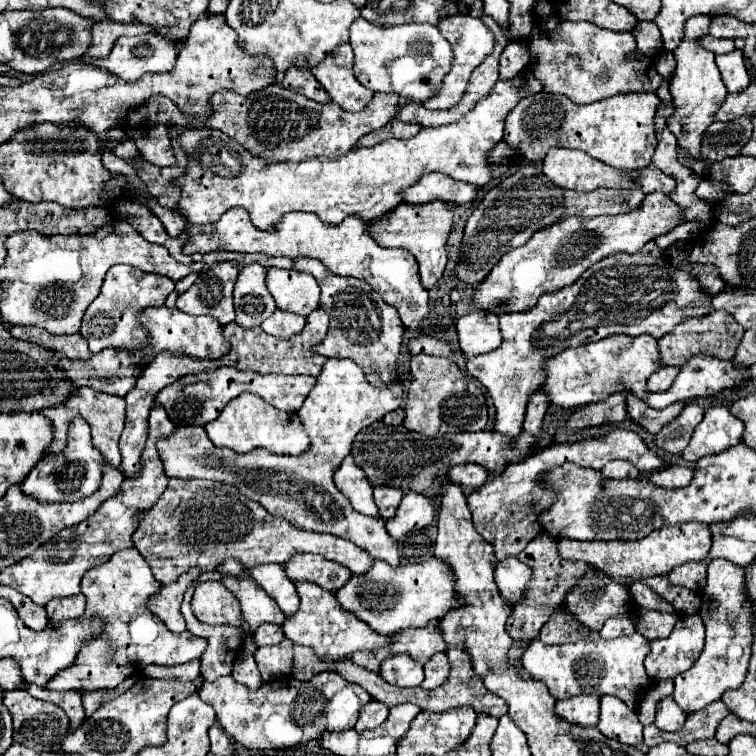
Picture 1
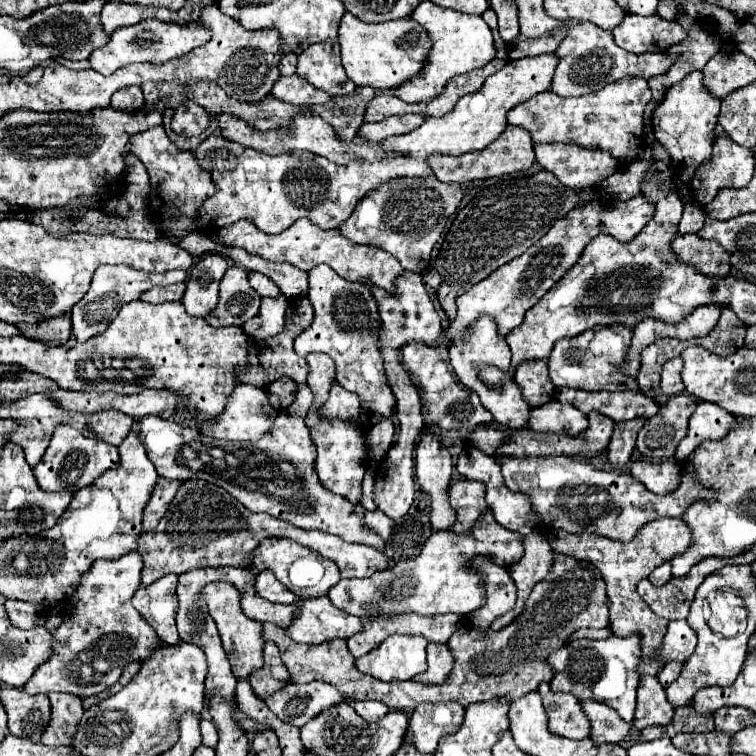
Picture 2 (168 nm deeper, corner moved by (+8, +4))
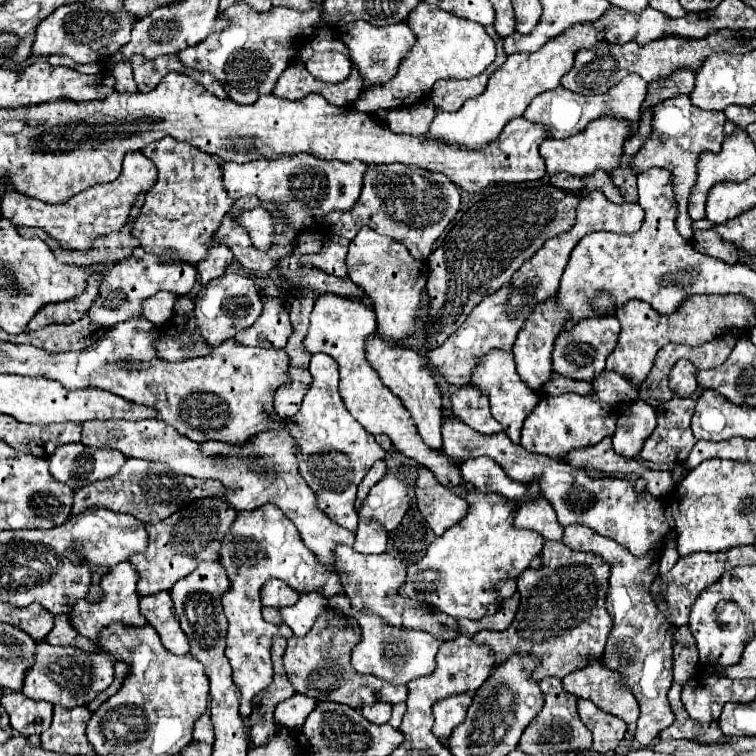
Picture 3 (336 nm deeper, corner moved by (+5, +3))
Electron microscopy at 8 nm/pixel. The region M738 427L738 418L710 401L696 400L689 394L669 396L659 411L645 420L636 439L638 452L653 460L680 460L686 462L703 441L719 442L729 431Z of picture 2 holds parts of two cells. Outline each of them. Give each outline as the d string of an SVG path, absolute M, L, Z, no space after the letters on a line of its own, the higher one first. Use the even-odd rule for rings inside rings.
M686 393L669 396L640 428L636 439L638 452L653 460L674 459L679 442L687 435L689 419L697 402Z
M698 400L689 419L686 437L679 442L674 459L686 462L703 441L719 442L738 427L738 418L710 401Z

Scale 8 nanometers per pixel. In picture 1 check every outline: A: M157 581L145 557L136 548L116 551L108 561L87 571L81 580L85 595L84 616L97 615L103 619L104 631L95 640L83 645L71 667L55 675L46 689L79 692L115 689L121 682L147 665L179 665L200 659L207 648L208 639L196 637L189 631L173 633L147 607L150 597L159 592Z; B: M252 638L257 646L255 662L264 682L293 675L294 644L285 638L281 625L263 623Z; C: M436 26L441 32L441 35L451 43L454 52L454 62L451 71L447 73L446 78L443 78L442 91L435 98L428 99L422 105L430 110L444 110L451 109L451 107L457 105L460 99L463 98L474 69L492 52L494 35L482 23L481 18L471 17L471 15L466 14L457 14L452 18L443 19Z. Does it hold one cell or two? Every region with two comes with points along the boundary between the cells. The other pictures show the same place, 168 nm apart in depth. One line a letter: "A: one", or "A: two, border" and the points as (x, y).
A: one
B: two, border (284, 638), (277, 644), (264, 645), (257, 648)
C: one

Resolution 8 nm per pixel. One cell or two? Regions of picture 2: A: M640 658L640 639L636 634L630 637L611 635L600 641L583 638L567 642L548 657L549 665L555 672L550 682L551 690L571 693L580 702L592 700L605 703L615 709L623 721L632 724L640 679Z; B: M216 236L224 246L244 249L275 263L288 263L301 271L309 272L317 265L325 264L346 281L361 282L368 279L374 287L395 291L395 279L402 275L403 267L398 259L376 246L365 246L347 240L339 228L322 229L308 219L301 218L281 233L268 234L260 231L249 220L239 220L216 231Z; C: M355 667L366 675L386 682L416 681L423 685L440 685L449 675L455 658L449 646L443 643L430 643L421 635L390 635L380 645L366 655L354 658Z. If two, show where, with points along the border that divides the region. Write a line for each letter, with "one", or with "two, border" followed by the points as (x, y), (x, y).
A: one
B: one
C: two, border (429, 641), (425, 647), (427, 667), (412, 680)

